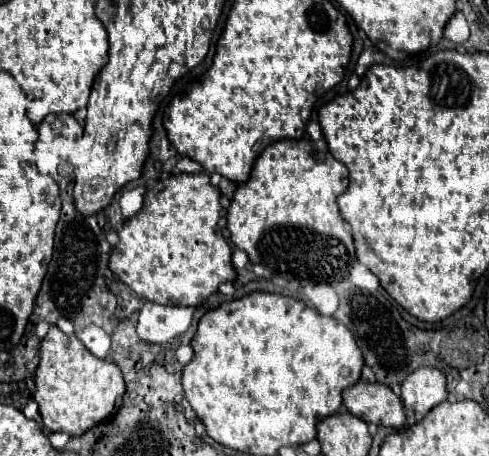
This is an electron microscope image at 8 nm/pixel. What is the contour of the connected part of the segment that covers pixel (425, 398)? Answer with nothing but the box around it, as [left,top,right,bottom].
[402,367,446,419]

